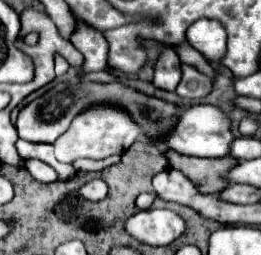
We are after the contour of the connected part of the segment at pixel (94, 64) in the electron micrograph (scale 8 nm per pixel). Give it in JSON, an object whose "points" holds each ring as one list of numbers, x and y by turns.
{"points":[[76,18,76,30,72,32,70,42,84,54,86,62,78,76,84,76,88,72,104,70,104,64,107,63,108,43,103,34,93,27]]}

